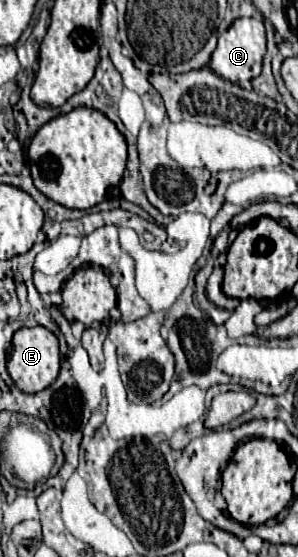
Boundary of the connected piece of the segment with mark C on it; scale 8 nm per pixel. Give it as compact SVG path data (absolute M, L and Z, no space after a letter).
M239 17L229 25L227 31L223 31L219 35L219 43L217 43L217 49L211 55L209 67L219 77L229 79L231 83L235 84L238 81L240 87L251 90L253 77L257 77L261 73L263 53L265 53L265 27L263 27L263 21L257 21L257 19L251 19L251 17Z

